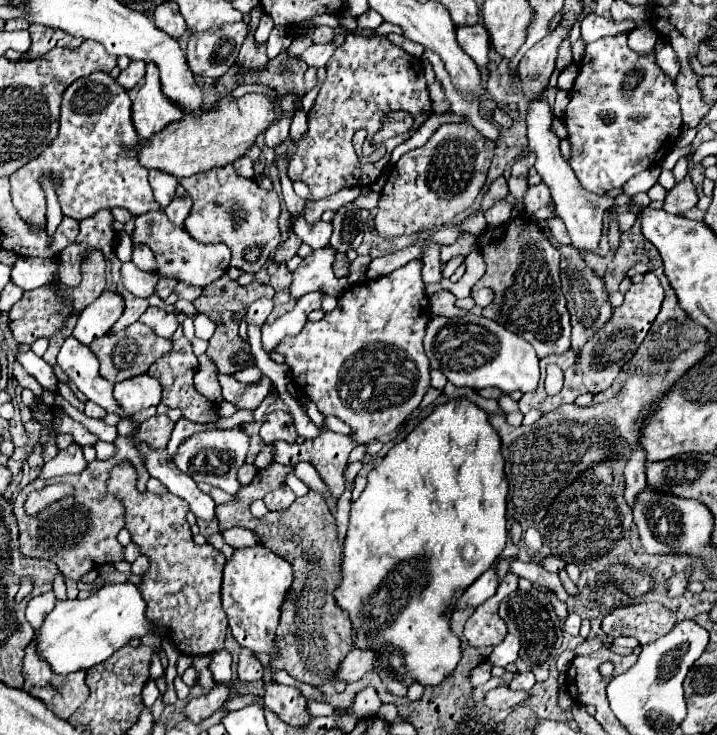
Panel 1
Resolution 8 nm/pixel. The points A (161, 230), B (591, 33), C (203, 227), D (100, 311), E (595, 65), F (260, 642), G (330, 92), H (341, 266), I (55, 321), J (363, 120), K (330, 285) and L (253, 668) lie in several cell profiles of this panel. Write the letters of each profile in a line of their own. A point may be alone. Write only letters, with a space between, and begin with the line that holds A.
A
B
C
D
E
F
G J
H
I
K
L

